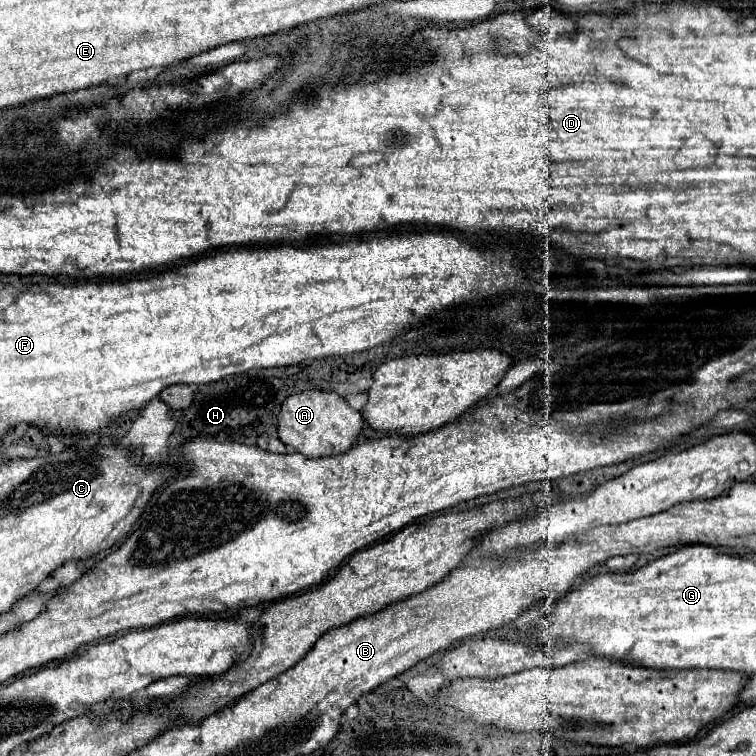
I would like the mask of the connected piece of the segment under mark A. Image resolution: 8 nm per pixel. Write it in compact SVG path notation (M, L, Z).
M303 391L291 395L281 405L279 439L305 457L331 457L349 451L363 429L363 417L343 397L327 391Z

